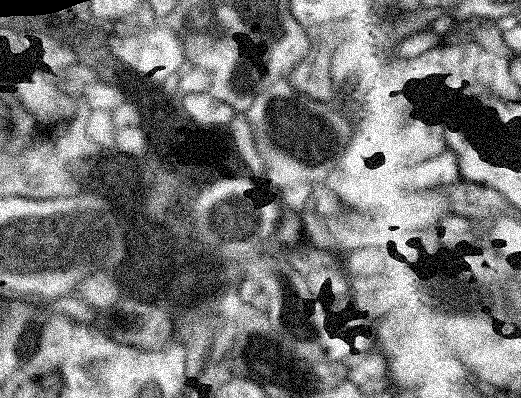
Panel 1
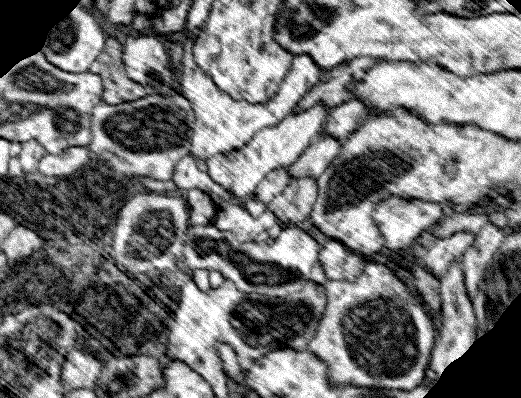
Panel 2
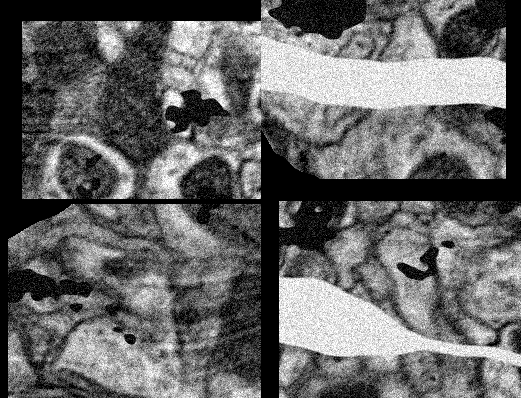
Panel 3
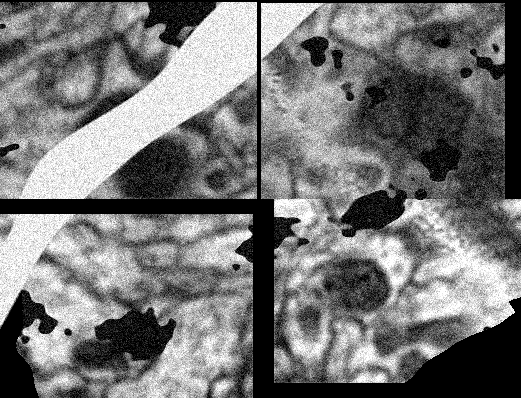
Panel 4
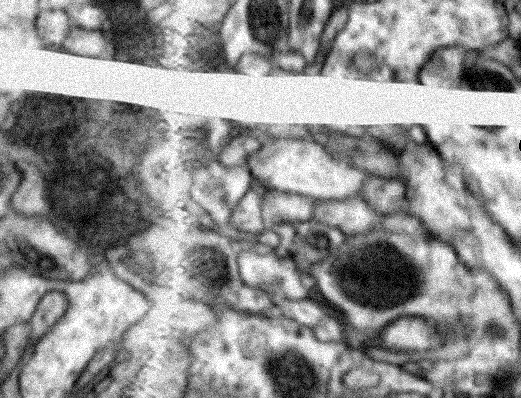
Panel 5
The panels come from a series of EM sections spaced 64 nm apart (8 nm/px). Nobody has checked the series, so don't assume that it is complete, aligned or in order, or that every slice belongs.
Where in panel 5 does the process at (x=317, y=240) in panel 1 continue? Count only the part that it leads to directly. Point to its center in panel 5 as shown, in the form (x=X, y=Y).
(x=256, y=69)

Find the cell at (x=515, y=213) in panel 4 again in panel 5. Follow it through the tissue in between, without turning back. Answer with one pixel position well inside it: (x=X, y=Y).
(x=87, y=45)

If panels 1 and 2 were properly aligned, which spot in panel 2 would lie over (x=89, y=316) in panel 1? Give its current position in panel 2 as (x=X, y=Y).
(x=98, y=393)

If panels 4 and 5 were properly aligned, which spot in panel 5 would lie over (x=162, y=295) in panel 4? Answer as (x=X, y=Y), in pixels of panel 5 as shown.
(x=403, y=149)

